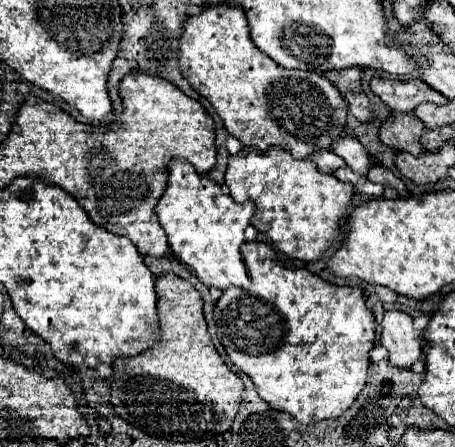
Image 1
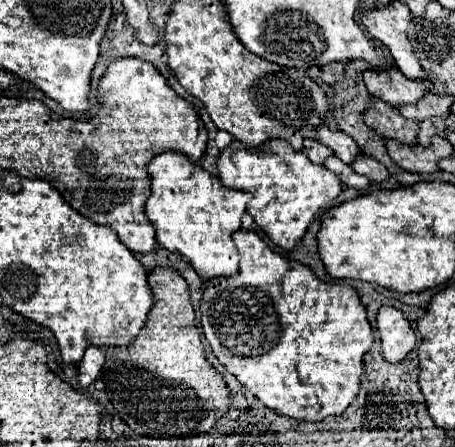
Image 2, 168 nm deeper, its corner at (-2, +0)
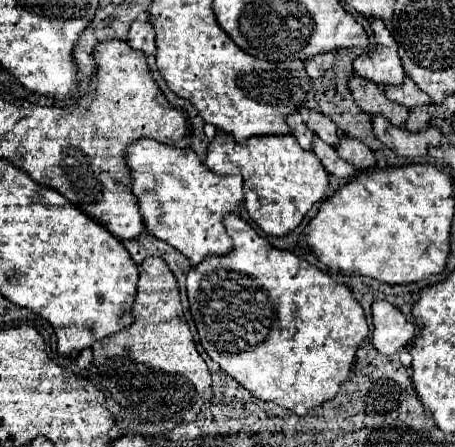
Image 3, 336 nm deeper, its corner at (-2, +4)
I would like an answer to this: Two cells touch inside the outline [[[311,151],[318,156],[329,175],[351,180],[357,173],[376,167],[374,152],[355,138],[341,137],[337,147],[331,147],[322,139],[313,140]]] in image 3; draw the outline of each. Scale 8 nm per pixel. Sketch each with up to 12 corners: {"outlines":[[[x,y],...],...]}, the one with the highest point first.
{"outlines":[[[342,136],[335,150],[357,173],[376,167],[373,150]],[[314,138],[311,151],[329,175],[347,180],[357,170],[335,147]]]}

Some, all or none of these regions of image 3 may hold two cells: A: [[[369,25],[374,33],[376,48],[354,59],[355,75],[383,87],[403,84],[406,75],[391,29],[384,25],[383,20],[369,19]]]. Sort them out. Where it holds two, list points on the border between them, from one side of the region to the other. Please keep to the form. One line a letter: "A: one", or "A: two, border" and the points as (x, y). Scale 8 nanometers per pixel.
A: one

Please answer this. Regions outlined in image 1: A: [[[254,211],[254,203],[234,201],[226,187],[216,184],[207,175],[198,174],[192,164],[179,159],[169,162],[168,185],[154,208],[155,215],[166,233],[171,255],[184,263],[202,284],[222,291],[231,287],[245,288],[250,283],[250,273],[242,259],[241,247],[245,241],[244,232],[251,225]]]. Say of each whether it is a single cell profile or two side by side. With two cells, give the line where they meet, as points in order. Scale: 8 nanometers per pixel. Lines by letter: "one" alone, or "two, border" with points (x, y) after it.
A: one

